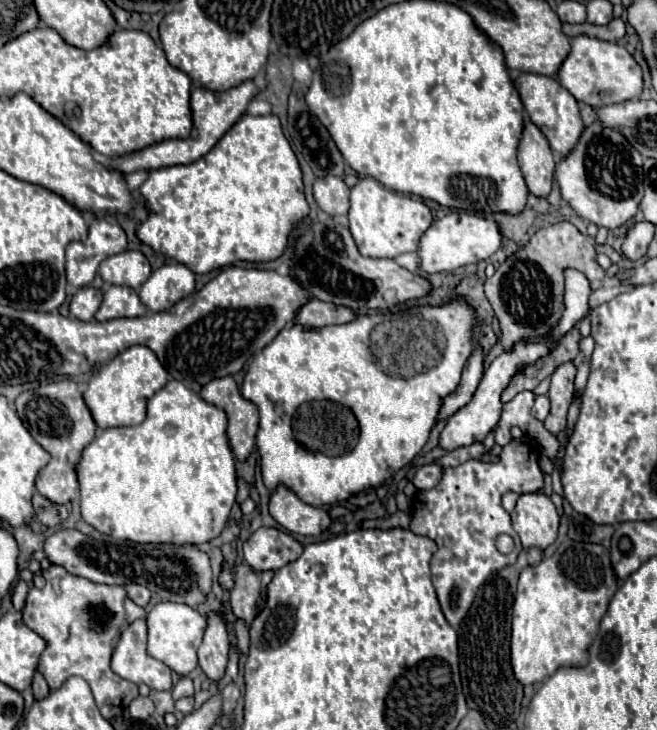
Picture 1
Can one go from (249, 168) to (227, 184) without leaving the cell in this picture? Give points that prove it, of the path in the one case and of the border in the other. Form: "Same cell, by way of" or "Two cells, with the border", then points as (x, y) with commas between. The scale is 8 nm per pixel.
Same cell, by way of (250, 169), (236, 174)

